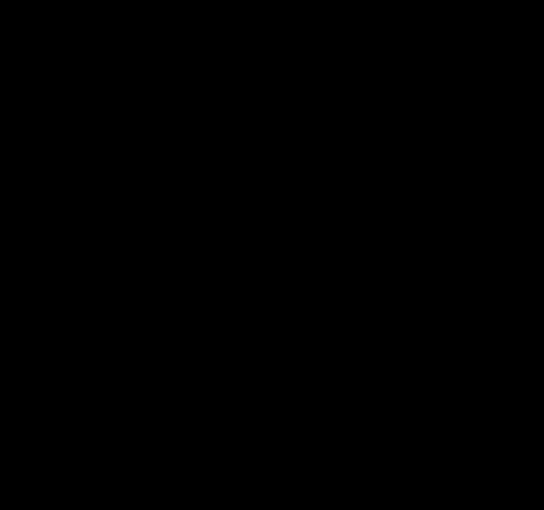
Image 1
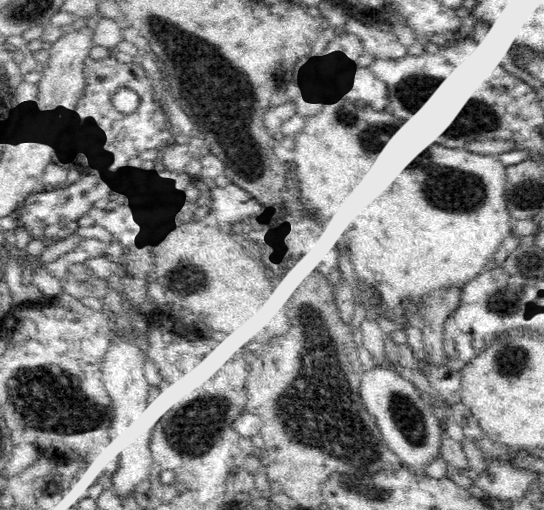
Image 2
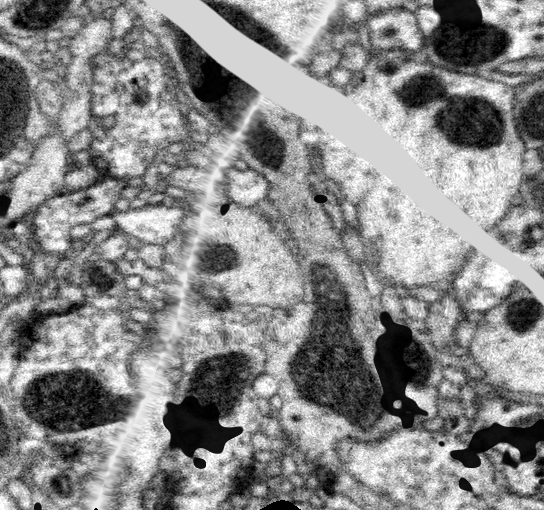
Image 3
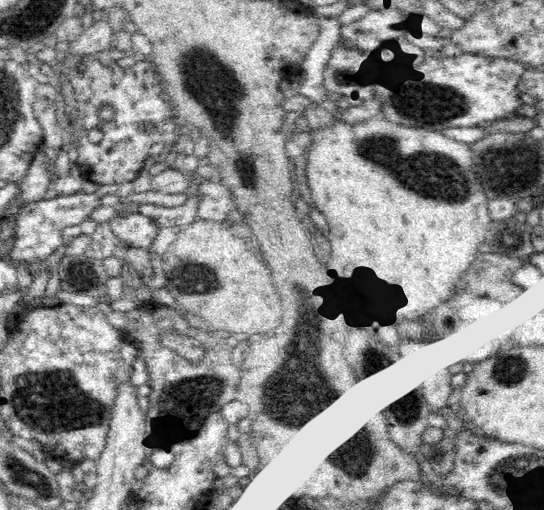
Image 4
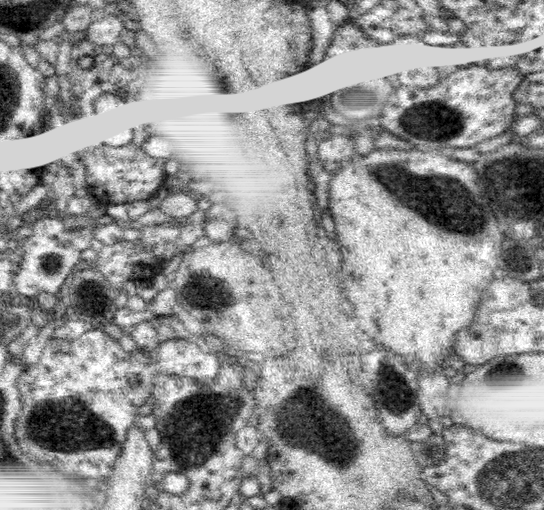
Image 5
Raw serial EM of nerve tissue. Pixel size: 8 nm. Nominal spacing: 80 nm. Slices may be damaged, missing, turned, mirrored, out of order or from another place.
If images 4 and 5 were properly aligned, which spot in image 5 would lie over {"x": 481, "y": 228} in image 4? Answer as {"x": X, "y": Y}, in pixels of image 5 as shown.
{"x": 493, "y": 254}

